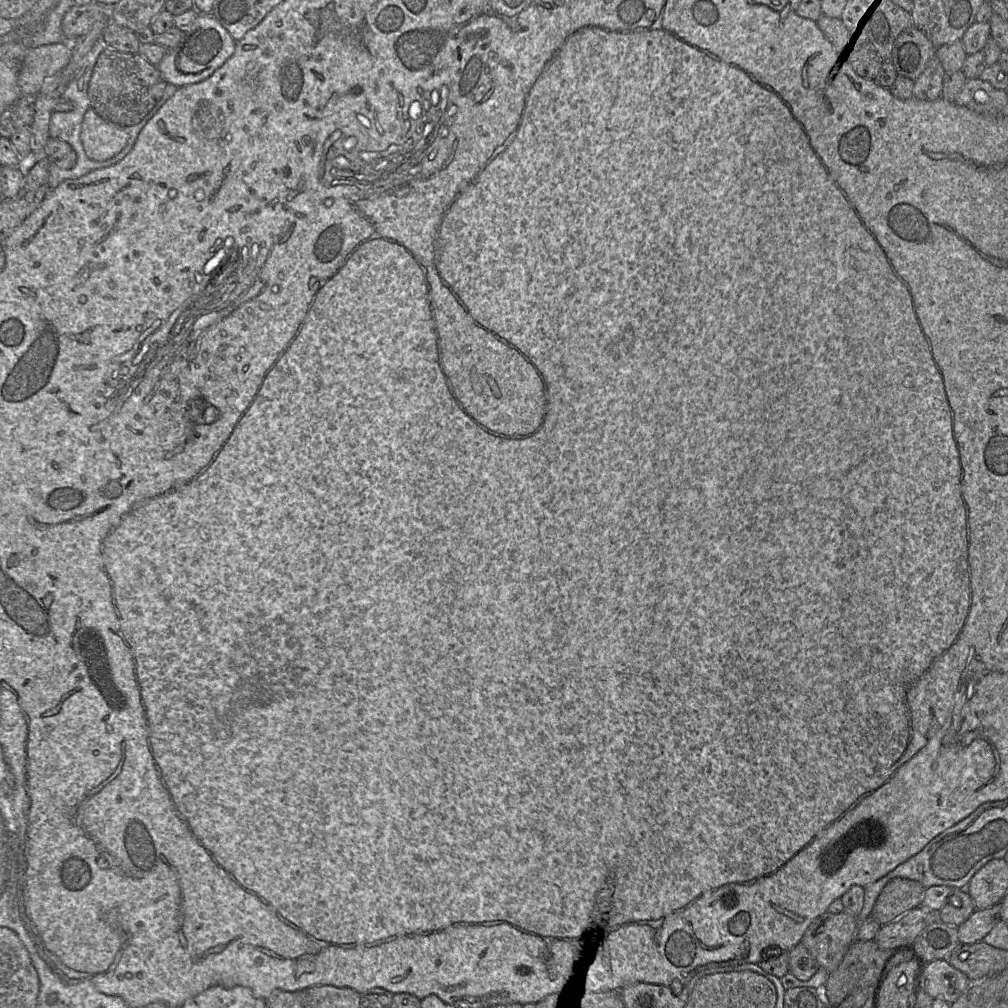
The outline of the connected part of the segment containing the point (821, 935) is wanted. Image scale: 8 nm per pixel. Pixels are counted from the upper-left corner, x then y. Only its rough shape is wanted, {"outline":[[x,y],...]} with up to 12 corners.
{"outline":[[827,911],[800,943],[830,973],[856,940],[857,916]]}

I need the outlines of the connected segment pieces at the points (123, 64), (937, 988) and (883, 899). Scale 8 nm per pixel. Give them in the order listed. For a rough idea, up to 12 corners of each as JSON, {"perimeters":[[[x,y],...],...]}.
{"perimeters":[[[107,49],[88,87],[103,119],[134,126],[167,82],[138,53]],[[947,959],[926,963],[921,989],[954,1003],[972,985]],[[893,878],[871,916],[882,926],[922,905],[926,888]]]}

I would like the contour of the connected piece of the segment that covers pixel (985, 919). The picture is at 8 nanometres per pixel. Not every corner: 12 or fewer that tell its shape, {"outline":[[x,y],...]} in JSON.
{"outline":[[1000,905],[976,909],[958,927],[961,944],[981,941],[1000,921]]}

